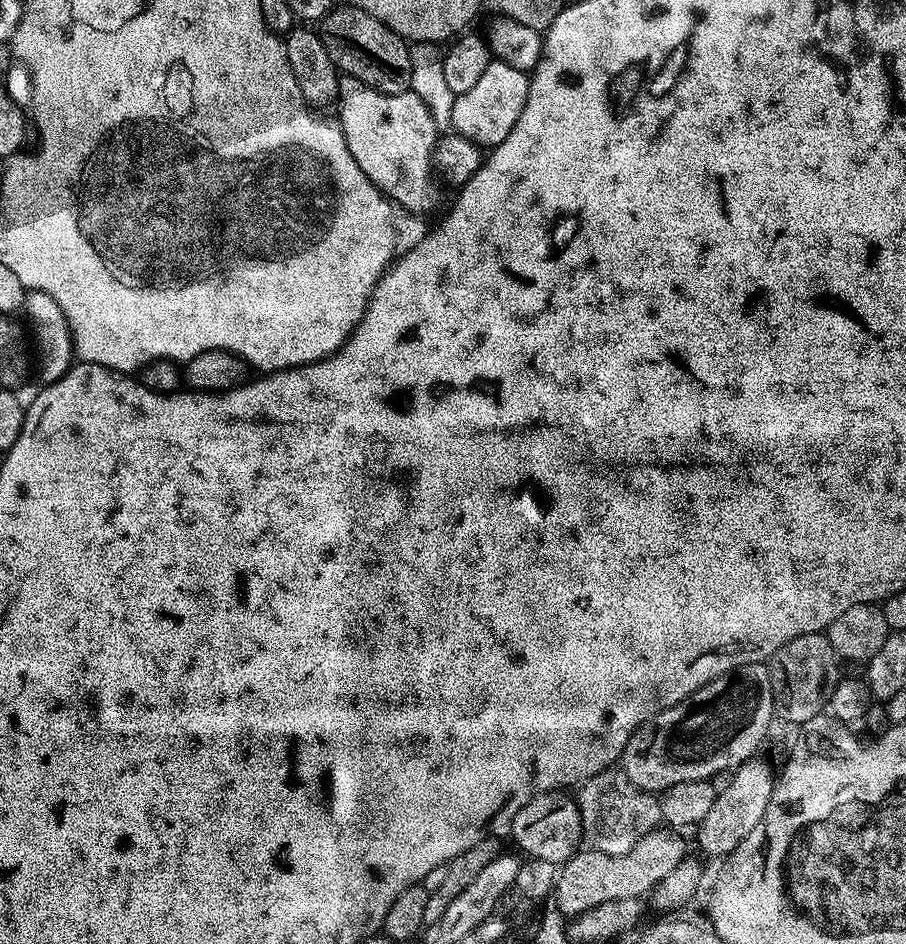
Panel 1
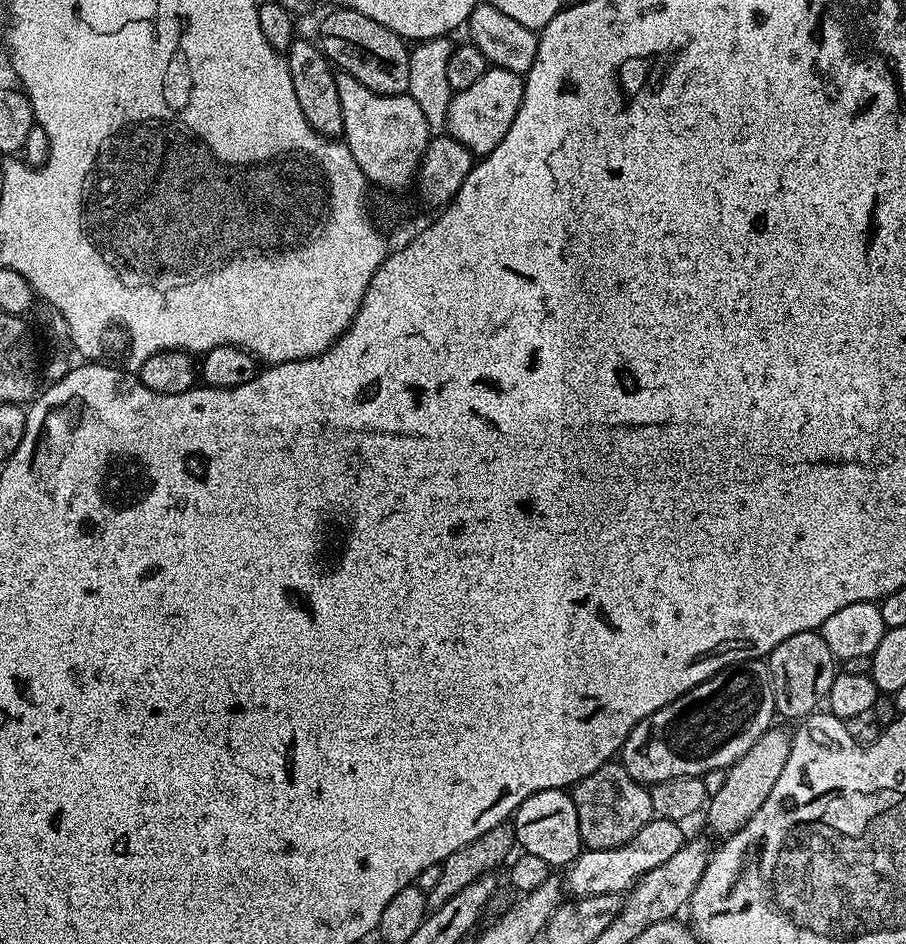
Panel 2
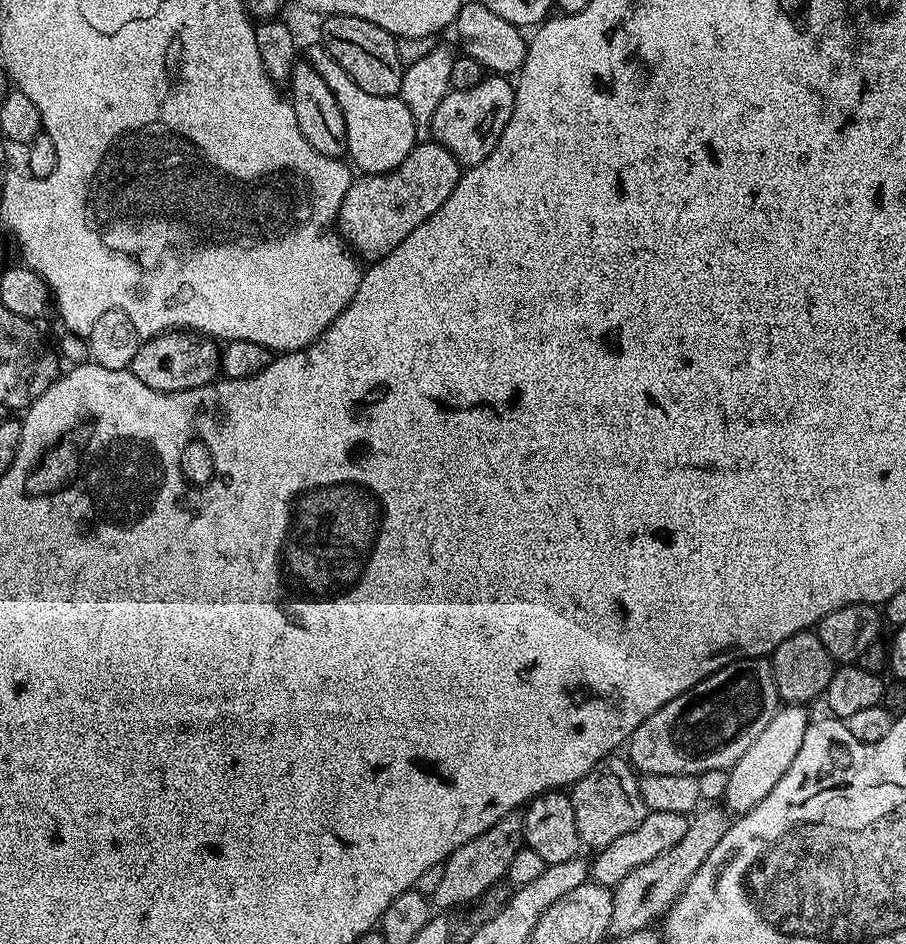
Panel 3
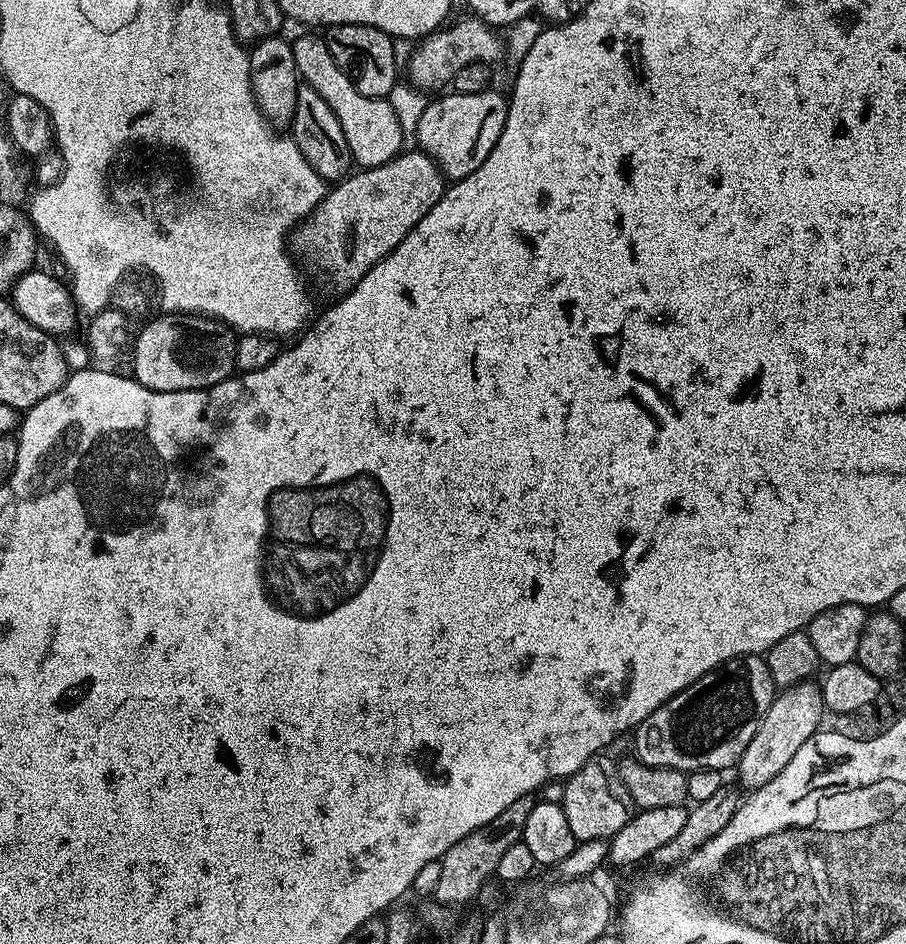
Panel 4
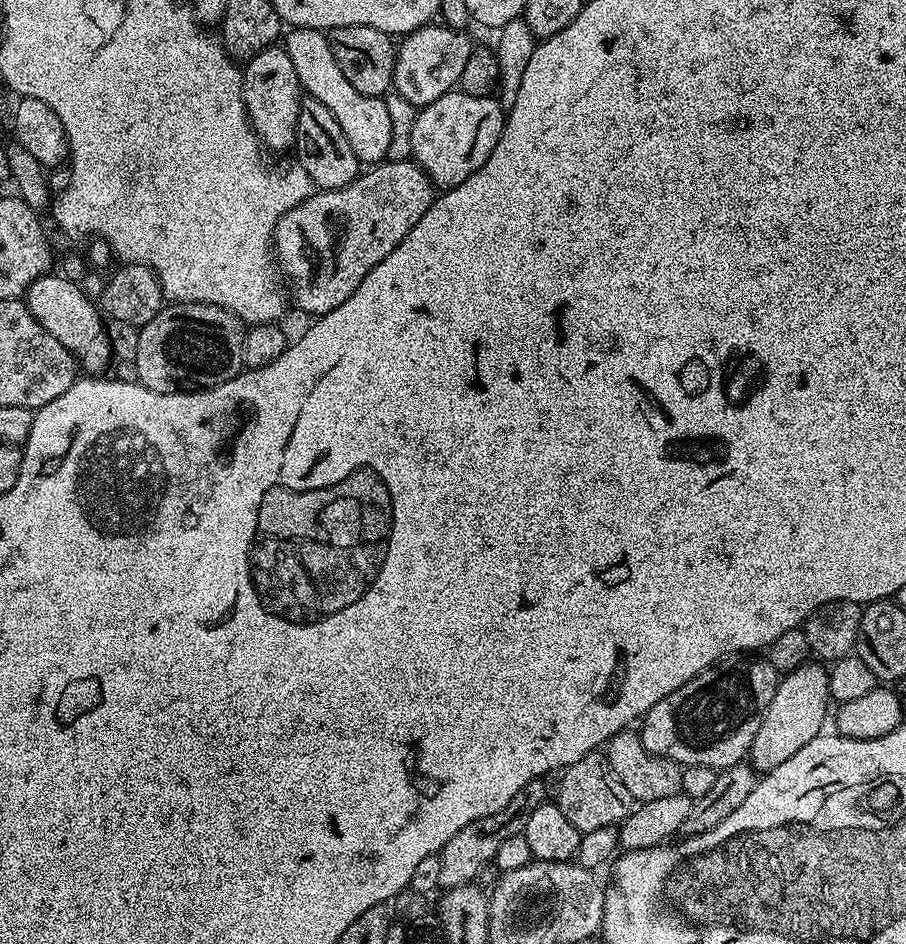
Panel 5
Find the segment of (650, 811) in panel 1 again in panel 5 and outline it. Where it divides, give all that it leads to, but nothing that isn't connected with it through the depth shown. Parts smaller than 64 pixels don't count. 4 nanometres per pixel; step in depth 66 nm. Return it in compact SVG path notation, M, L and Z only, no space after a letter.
M599 751L591 752L586 758L563 769L560 778L560 789L554 796L555 803L560 805L562 814L566 814L570 826L574 826L581 834L618 826L634 807L630 790L626 790L618 774L614 774L607 755Z

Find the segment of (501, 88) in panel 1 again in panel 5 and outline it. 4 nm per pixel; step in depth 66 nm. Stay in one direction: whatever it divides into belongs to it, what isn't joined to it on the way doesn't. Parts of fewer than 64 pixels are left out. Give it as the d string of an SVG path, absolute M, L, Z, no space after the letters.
M451 90L434 102L421 107L416 114L412 132L411 159L415 160L432 179L437 189L447 190L466 182L474 170L478 170L490 158L494 146L498 146L498 138L504 129L506 111L495 95L472 97L459 90Z

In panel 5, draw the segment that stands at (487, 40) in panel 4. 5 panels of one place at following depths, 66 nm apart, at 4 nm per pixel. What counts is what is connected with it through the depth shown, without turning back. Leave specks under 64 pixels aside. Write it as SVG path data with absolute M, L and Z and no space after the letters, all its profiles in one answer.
M421 25L418 30L407 33L397 47L393 89L415 108L424 107L451 91L459 83L462 70L474 53L474 46L463 29L437 25Z

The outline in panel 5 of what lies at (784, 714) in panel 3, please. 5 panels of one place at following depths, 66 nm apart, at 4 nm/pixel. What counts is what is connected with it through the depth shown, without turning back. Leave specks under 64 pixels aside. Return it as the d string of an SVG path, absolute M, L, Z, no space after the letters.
M809 662L798 666L793 672L779 677L774 698L770 698L770 706L766 706L766 714L762 718L762 726L758 726L758 734L754 734L752 749L747 759L757 773L773 772L782 762L794 758L806 742L825 731L824 719L828 716L828 668L820 662Z

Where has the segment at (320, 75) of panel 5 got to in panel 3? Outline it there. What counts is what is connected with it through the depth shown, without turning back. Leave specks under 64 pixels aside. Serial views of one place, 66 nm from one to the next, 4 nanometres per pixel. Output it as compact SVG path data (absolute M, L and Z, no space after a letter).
M315 47L309 50L306 60L307 63L314 66L314 70L318 74L322 74L322 82L326 82L326 86L330 86L330 94L334 94L334 98L338 98L338 106L342 110L342 118L346 122L347 155L352 156L353 161L351 160L351 163L357 169L360 167L359 171L361 173L373 176L380 176L384 172L392 172L412 153L412 149L418 143L418 137L416 137L416 134L418 134L417 120L399 95L366 94L366 90L362 90L362 86L358 86L354 82L354 78L350 78L350 74L346 74L346 70L342 70L342 66L338 66L338 62L334 62L334 58L330 58L330 54L324 47Z

